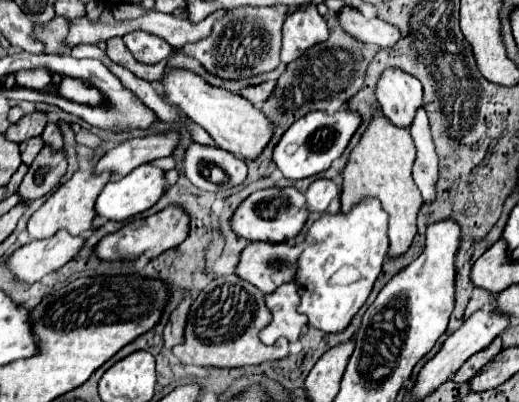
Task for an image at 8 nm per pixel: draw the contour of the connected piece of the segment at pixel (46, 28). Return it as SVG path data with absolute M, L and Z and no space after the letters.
M54 17L48 23L34 23L34 35L44 43L44 53L52 55L70 55L74 47L66 43L66 35L72 21L66 17Z

